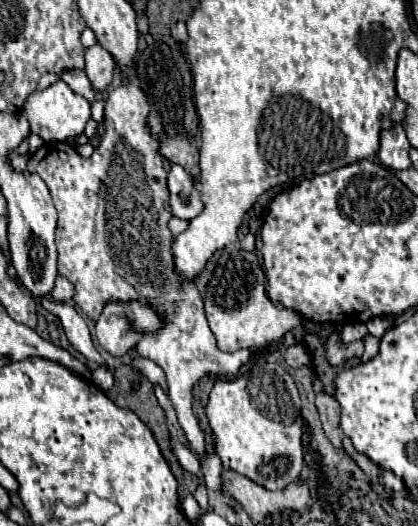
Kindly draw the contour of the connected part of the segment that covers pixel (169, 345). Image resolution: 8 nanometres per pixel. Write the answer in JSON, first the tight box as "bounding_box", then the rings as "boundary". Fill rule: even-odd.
{"bounding_box":[27,83,251,461],"boundary":[[[127,83],[121,85],[119,89],[113,89],[107,95],[105,101],[105,137],[101,145],[93,151],[89,159],[83,159],[73,147],[67,143],[45,143],[39,147],[29,163],[27,171],[41,175],[41,179],[47,183],[55,209],[59,213],[59,221],[56,227],[56,248],[58,252],[58,274],[65,275],[73,285],[75,285],[75,295],[73,301],[81,307],[81,311],[97,321],[101,309],[107,303],[129,303],[129,301],[145,301],[149,307],[157,311],[157,315],[163,319],[163,327],[159,331],[143,331],[139,343],[135,345],[135,351],[141,357],[147,357],[155,361],[167,381],[167,395],[177,411],[179,427],[195,453],[199,461],[205,459],[207,449],[205,449],[205,433],[199,427],[197,415],[191,411],[191,401],[193,401],[193,387],[199,383],[205,375],[219,375],[225,379],[237,377],[241,365],[245,365],[251,359],[251,349],[239,349],[237,353],[223,353],[215,347],[215,337],[207,325],[205,311],[203,311],[203,299],[195,287],[193,281],[181,277],[181,273],[175,267],[173,259],[173,233],[167,227],[169,219],[173,217],[169,209],[169,191],[167,191],[167,171],[163,167],[163,157],[159,153],[157,141],[149,133],[149,103],[145,93],[135,85]],[[99,193],[107,193],[107,219],[101,217],[103,213],[101,203],[99,203]]]}

